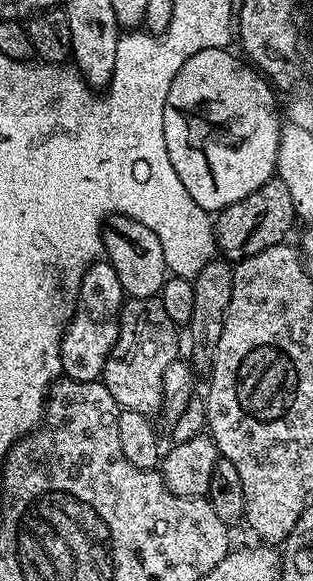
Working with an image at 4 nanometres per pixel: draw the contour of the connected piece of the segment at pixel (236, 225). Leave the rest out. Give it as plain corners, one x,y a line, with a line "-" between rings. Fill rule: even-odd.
277,177
270,179
239,203
226,207
216,219
216,247
227,260
237,261
283,242
296,222
292,196
288,188

